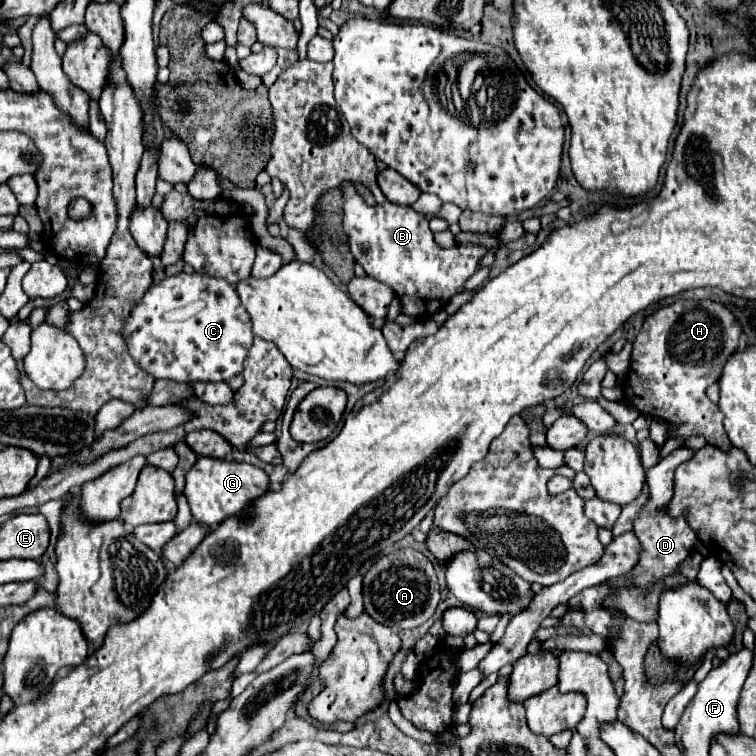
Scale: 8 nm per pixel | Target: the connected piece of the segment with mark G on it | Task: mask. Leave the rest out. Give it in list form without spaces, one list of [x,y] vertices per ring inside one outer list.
[[[199,457],[197,463],[187,473],[187,485],[185,485],[185,497],[191,507],[191,515],[197,523],[207,525],[215,529],[229,517],[243,519],[245,509],[265,495],[269,489],[269,477],[263,469],[249,465],[249,463],[237,463],[237,461],[223,461],[223,459],[211,459],[211,457]]]

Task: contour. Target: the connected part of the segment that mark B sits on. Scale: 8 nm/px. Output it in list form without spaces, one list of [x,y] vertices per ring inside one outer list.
[[[343,181],[341,191],[343,191],[343,231],[347,235],[347,243],[349,243],[353,257],[365,269],[367,275],[379,279],[381,283],[389,285],[395,291],[395,295],[401,301],[401,313],[407,317],[425,319],[427,313],[439,311],[445,303],[451,301],[451,297],[465,291],[465,281],[479,269],[483,255],[489,251],[481,243],[467,243],[467,245],[455,243],[453,247],[443,249],[435,245],[427,219],[415,213],[411,207],[397,205],[391,201],[385,201],[383,205],[367,205],[361,199],[361,195],[355,191],[351,181],[349,183]]]

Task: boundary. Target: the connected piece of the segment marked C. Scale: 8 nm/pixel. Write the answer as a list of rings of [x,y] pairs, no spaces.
[[[185,271],[165,277],[157,285],[151,285],[143,299],[133,305],[129,317],[125,319],[121,335],[131,359],[137,363],[139,369],[149,373],[153,379],[187,385],[193,385],[197,381],[219,383],[239,375],[255,337],[251,331],[251,317],[247,315],[243,303],[239,303],[239,295],[231,283],[227,283],[225,279]]]

